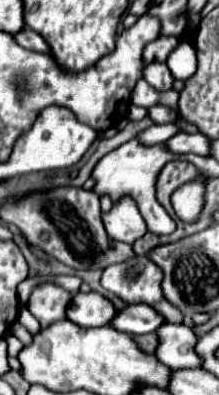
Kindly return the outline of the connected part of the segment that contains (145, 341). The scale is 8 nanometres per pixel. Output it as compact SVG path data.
M142 334L142 336L134 336L132 338L138 346L140 346L140 350L144 350L146 354L154 354L154 350L156 350L156 346L158 346L158 336L156 334Z

